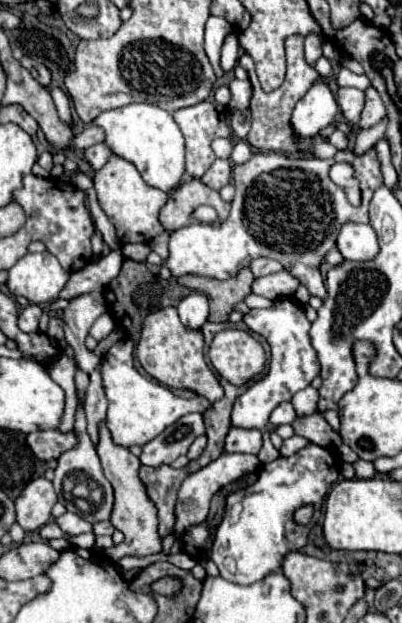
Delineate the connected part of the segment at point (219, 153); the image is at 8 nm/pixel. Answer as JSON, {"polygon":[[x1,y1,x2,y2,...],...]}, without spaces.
{"polygon":[[224,137,214,139,214,141,212,141,212,151,216,153,216,157,228,159,228,157,230,157,230,151,232,151,232,141,230,141,230,139,224,139]]}

